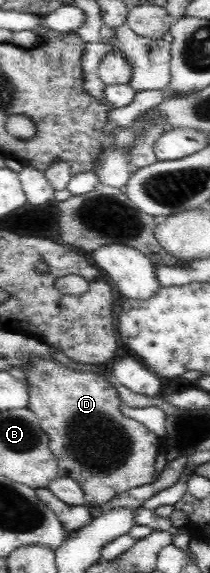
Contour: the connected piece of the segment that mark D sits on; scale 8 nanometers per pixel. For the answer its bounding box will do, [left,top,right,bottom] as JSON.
[26,359,162,506]

